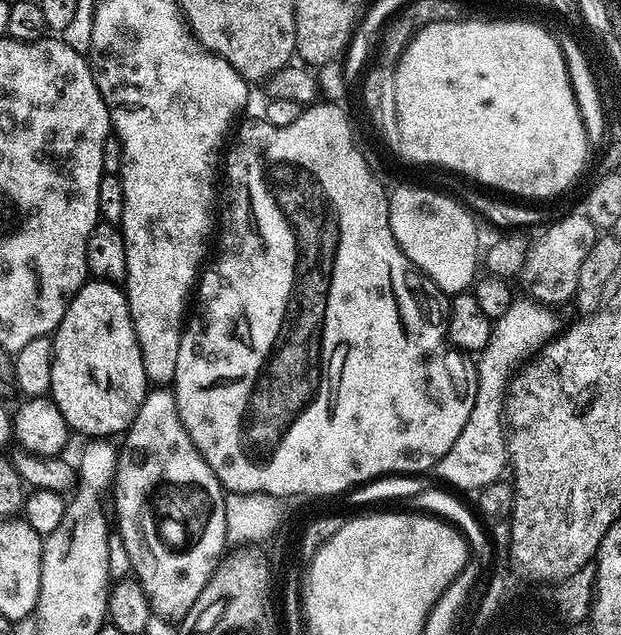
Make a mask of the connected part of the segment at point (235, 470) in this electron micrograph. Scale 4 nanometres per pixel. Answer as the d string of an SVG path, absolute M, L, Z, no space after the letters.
M313 103L301 108L298 119L294 119L294 123L290 123L287 127L274 127L269 121L263 119L248 121L237 131L236 138L234 138L234 133L230 144L227 146L226 156L222 161L222 177L223 180L224 177L228 180L228 194L225 197L223 194L222 209L224 205L224 214L221 217L219 214L218 217L220 254L217 255L216 262L212 266L209 264L199 274L198 288L194 293L194 308L187 318L184 334L178 347L178 371L176 372L176 380L174 382L174 392L176 394L176 402L178 403L178 415L190 435L194 447L198 447L198 451L206 459L210 471L214 471L214 475L229 494L241 493L241 495L247 495L249 493L259 493L287 499L294 499L294 497L332 497L335 493L347 494L357 486L385 475L424 475L427 469L428 472L435 470L436 465L440 462L440 457L446 455L446 451L450 451L450 447L454 447L454 439L458 439L458 435L462 435L462 427L466 427L466 419L470 419L470 410L474 408L476 370L473 362L461 350L455 347L449 348L450 351L447 353L444 350L444 345L446 346L445 330L441 326L439 329L434 322L428 321L427 315L422 313L411 291L412 277L409 273L411 270L408 260L394 239L394 231L390 231L390 211L388 210L389 190L385 187L379 187L376 185L376 182L372 181L372 171L368 169L367 161L357 157L356 150L352 149L351 141L348 140L347 125L345 125L345 118L348 113L343 108L340 108L341 106L336 103Z

